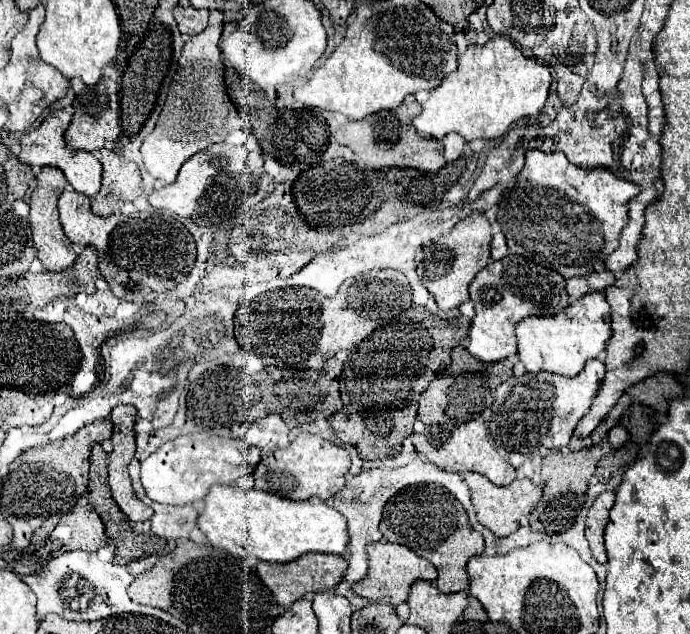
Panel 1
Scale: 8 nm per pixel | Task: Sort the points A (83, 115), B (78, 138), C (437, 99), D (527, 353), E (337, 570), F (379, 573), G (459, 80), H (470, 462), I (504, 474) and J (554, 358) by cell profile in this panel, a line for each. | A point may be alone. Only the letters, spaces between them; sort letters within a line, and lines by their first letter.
A B
C G
D J
E
F
H I

